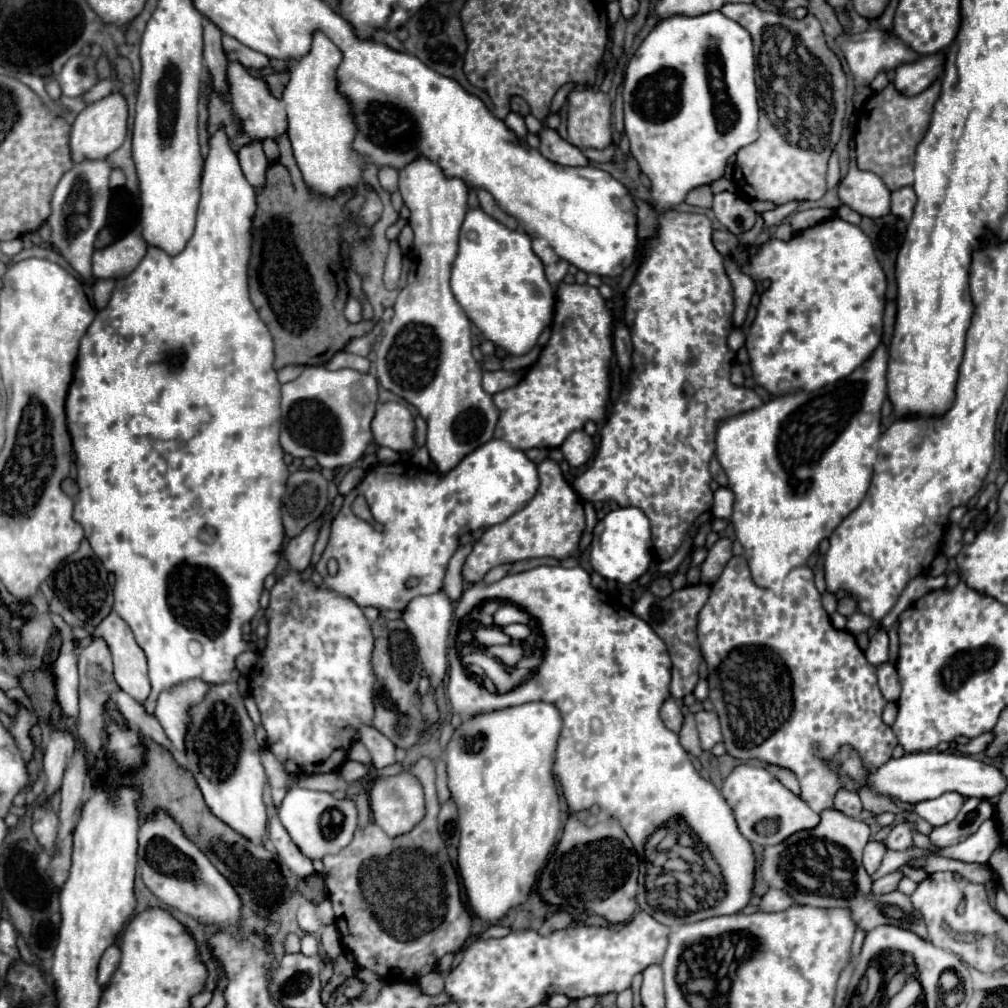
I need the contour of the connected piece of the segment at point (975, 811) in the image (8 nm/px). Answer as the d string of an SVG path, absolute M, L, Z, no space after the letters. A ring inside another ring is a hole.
M967 798L961 812L955 816L955 820L947 822L945 826L933 828L929 838L939 848L959 844L959 842L967 840L969 836L973 836L985 820L993 818L993 814L995 814L995 808L989 800L985 800L985 798Z

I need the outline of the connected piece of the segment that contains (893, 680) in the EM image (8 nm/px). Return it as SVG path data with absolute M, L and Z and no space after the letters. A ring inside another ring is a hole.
M891 662L877 666L877 678L879 678L879 688L881 688L885 700L897 702L899 694L901 694L901 686L899 686L899 680L897 680L895 666Z

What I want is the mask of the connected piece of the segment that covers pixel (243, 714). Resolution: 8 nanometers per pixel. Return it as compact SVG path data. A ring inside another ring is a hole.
M235 682L213 684L205 698L191 706L185 734L187 770L195 776L211 812L249 840L261 840L267 832L267 812L263 804L265 768L259 758L255 726L245 710L243 696Z

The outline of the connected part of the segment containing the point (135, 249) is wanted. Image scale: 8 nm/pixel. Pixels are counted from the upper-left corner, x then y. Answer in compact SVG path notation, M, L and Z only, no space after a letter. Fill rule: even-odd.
M127 234L121 240L93 252L93 274L99 280L119 280L131 274L147 254L147 244L139 234Z

